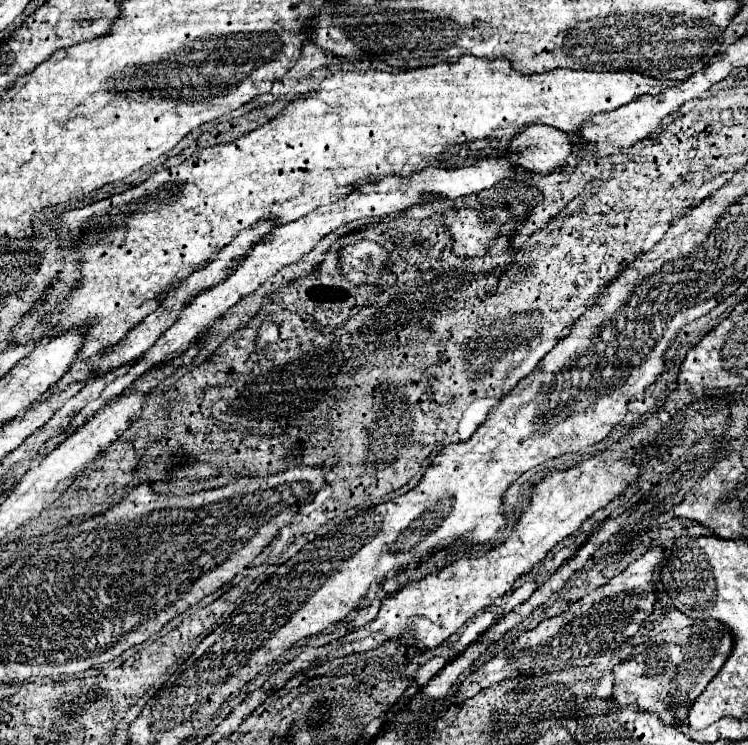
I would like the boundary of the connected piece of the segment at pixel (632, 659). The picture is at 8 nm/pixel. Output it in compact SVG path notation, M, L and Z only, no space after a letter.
M692 620L692 624L688 624L688 628L674 628L670 632L664 632L664 628L660 632L656 632L654 636L648 636L644 640L632 640L632 642L640 642L636 644L632 650L630 646L620 648L620 660L616 662L616 666L612 668L614 672L614 702L624 708L624 704L638 704L640 712L652 712L658 718L662 718L662 722L666 726L672 728L680 728L682 724L688 724L686 716L692 708L692 702L702 694L702 690L708 686L708 682L712 680L712 676L716 676L716 672L722 668L724 660L728 658L728 648L732 648L732 636L728 636L728 630L722 624L716 624L716 620Z

